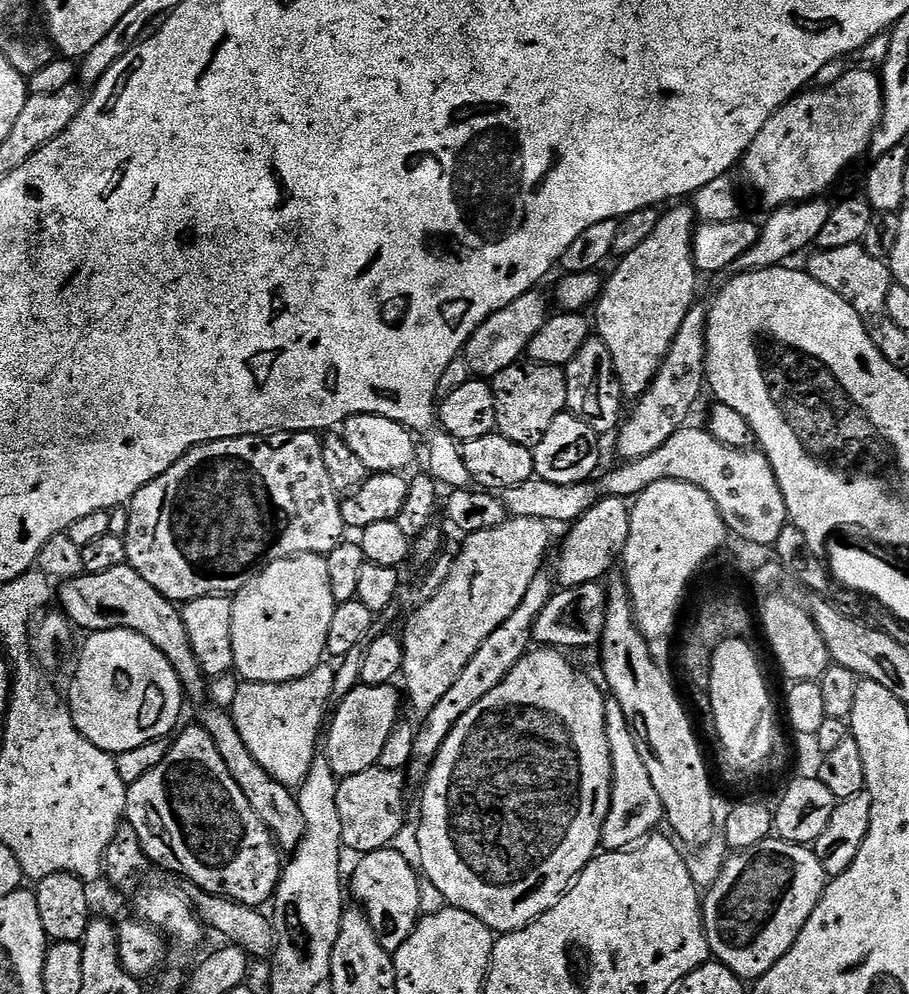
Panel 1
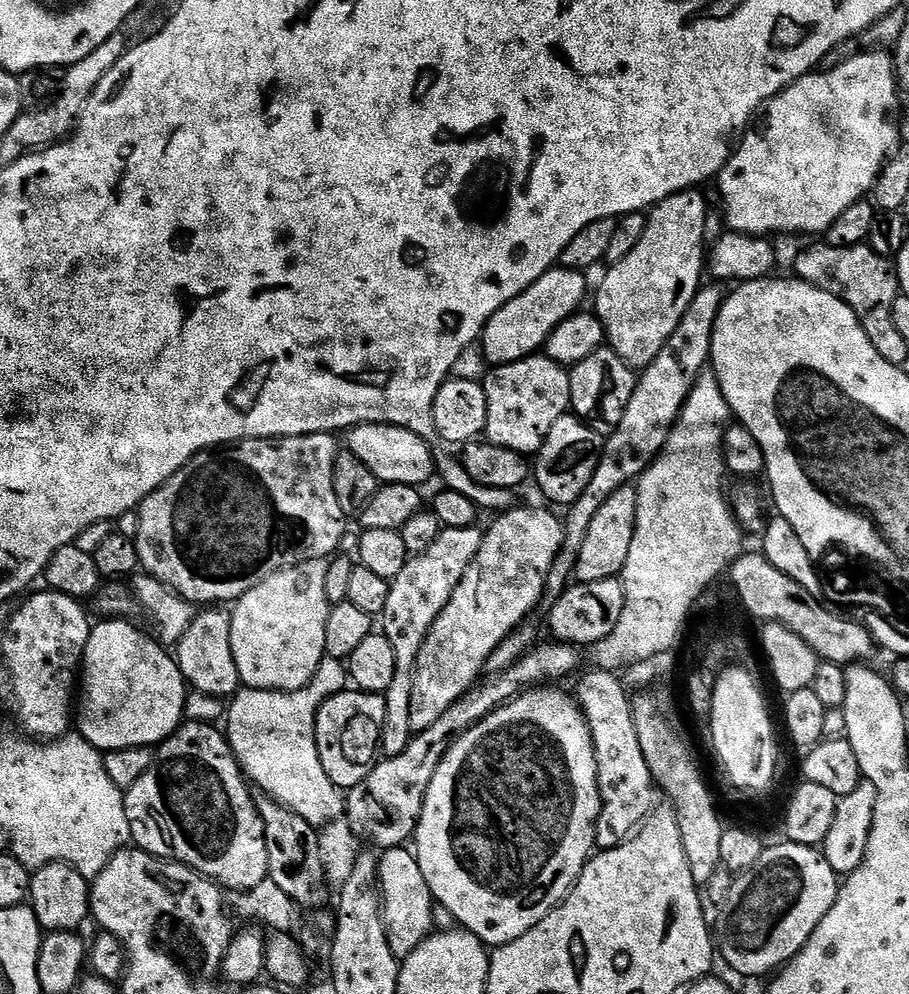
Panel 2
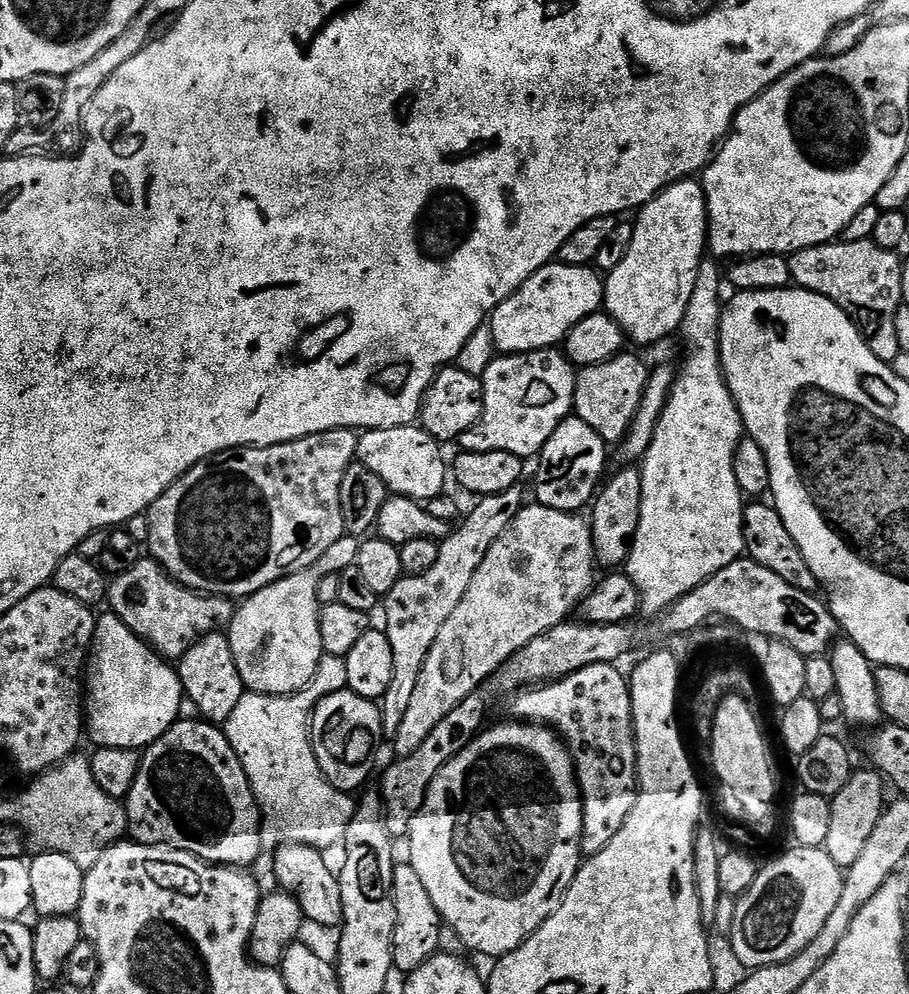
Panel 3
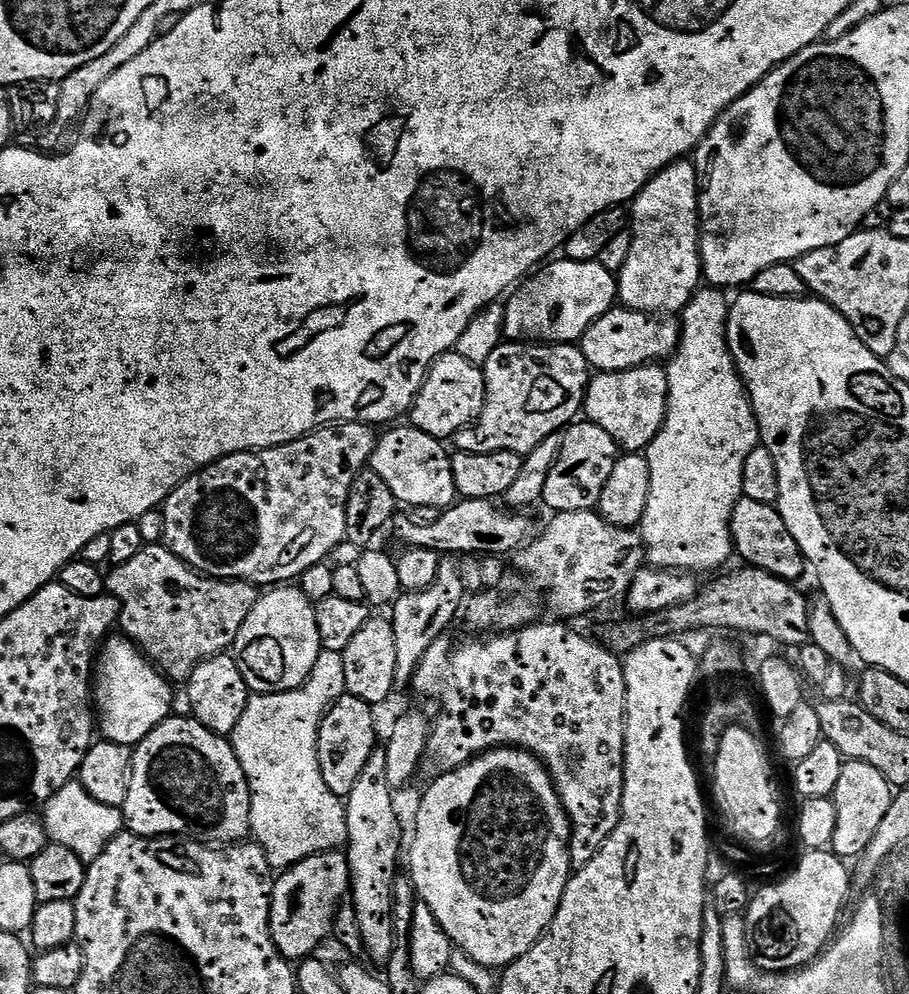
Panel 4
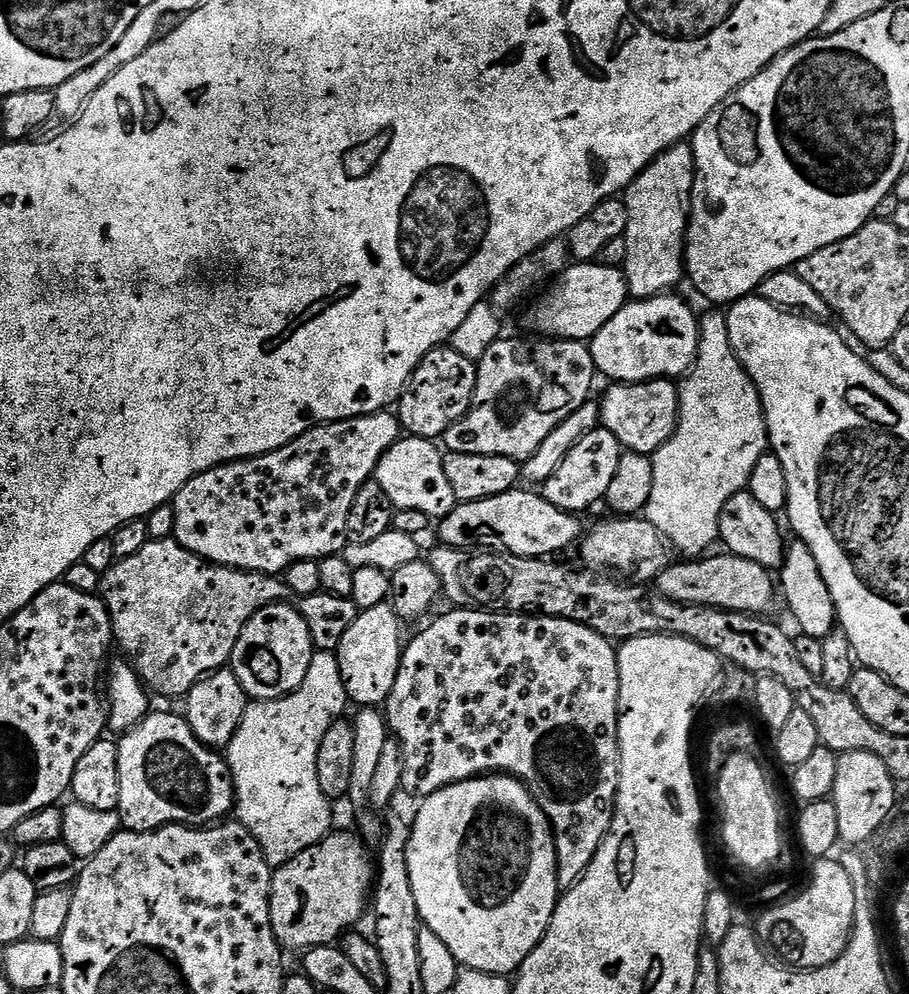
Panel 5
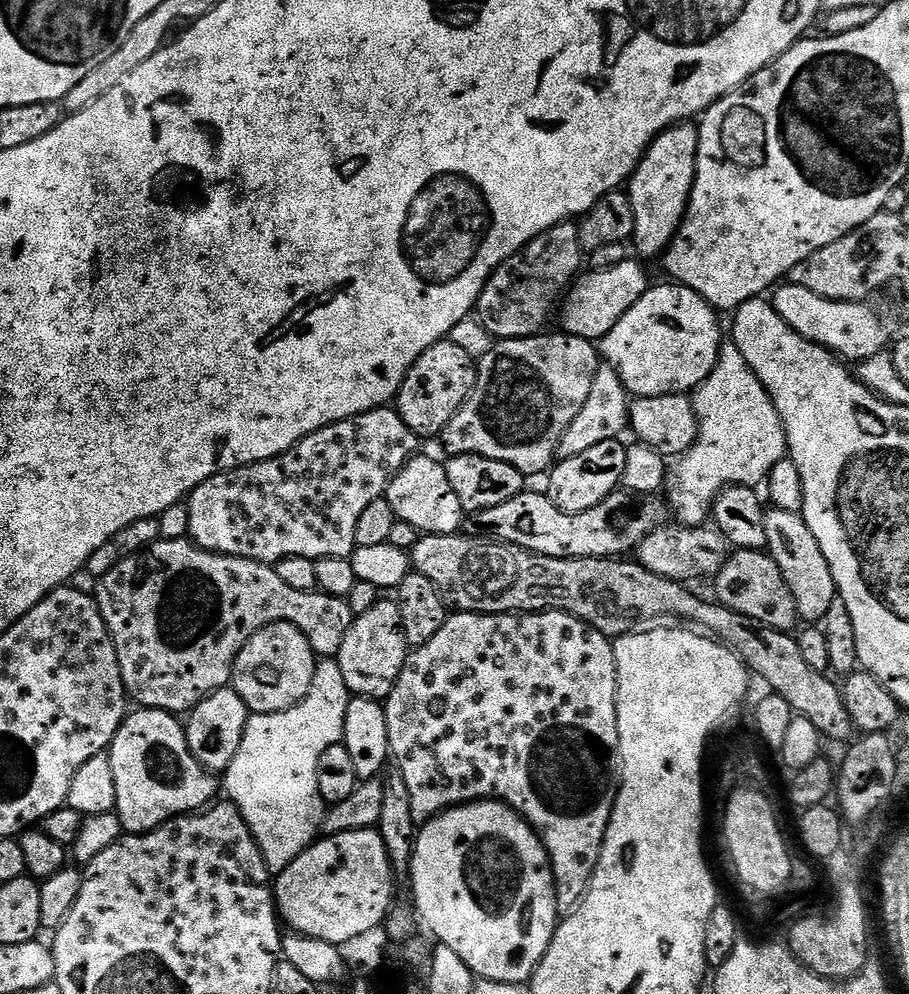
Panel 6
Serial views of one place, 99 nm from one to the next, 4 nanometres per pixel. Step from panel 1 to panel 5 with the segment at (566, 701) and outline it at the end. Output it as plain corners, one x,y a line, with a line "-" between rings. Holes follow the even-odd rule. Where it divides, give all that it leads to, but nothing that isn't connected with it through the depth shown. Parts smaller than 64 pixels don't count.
507,774
476,776
473,780
463,780
446,786
438,790
438,794
427,797
419,805
416,822
412,826
408,861
410,862
410,886
414,886
414,898
418,902
418,914
423,927
438,934
438,938
446,942
457,964
465,969
484,971
490,975
507,977
521,968
528,955
539,946
540,939
548,933
552,915
556,913
556,905
562,895
560,872
556,869
556,836
552,833
552,823
548,821
548,815
542,811
540,804
532,797
531,790
524,785
523,780

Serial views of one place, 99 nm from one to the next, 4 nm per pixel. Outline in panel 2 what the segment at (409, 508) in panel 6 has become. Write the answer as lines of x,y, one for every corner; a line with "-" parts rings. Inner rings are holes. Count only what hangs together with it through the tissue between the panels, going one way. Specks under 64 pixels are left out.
358,424
347,433
347,451
353,452
384,484
424,486
434,476
434,456
429,441
393,424

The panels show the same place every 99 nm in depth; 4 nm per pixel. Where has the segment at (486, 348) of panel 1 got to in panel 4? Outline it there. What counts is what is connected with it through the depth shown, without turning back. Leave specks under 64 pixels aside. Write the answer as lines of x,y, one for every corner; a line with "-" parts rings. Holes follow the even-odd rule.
567,258
559,259
553,259
539,270
533,271
507,297
504,304
505,341
542,344
578,342
586,334
588,327
617,303
617,277
606,270
606,266
602,266
599,260
574,262

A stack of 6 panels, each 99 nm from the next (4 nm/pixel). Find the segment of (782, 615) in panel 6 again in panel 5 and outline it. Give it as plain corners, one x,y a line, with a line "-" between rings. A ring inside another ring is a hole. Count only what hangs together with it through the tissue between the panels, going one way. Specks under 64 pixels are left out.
705,555
703,558
686,558
682,564
671,563
654,584
661,596
679,604
693,604
699,608
718,608
722,612
768,614
772,603
778,600
778,580
769,569
750,562
750,558

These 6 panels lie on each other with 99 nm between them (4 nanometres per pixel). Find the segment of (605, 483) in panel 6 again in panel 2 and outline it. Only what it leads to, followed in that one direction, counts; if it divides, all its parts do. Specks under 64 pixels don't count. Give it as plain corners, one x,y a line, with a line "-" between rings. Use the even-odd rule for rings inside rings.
566,414
554,422
550,434
546,434
546,442
534,456
534,484
548,500
556,504
569,506
582,494
594,472
598,470
600,455
603,454
605,441
597,432
585,424
579,416

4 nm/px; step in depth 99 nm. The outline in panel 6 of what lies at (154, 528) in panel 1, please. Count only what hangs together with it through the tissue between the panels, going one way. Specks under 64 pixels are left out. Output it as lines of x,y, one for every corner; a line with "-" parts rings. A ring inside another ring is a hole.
392,406
375,408
369,412
352,416
348,420
339,420
337,424
331,424
316,432
311,432
306,438
297,442
293,448
274,458
259,460
256,464
248,464
244,468
232,468
229,472
220,472
216,476
206,478
206,482
199,484
186,500
190,514
188,536
193,544
205,548
208,552
217,552
220,556
237,556
243,560
257,560
260,564
273,566
291,556
310,558
315,561
322,558
338,558
339,556
351,557
357,549
354,530
358,530
358,518
362,518
362,514
366,510
366,506
370,506
370,502
381,499
387,493
388,484
392,477
397,472
401,472
405,464
421,451
420,444
422,444
421,437
416,436
414,430
410,430
410,426
406,426
406,422
402,422
400,413

